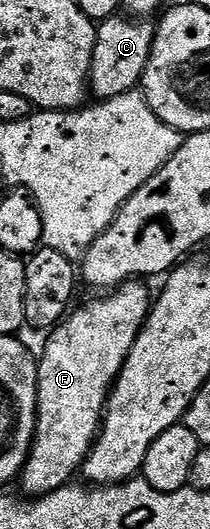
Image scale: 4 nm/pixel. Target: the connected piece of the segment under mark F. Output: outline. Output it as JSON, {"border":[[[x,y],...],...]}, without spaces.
{"border":[[[136,279],[127,281],[124,285],[120,285],[118,289],[108,292],[106,295],[99,295],[96,301],[91,301],[88,305],[83,305],[79,310],[76,308],[74,312],[63,318],[54,329],[50,330],[47,346],[43,349],[43,357],[38,362],[39,366],[39,406],[37,407],[37,423],[35,424],[35,440],[31,442],[31,453],[27,456],[27,461],[23,465],[21,474],[21,482],[23,481],[23,489],[28,498],[43,497],[47,493],[57,491],[61,486],[68,484],[72,480],[74,473],[78,474],[83,468],[83,464],[87,462],[87,456],[91,454],[91,448],[95,445],[95,438],[99,436],[99,430],[103,423],[103,414],[107,408],[107,399],[111,396],[111,386],[114,385],[116,379],[119,378],[119,372],[123,369],[123,364],[127,362],[129,351],[133,347],[133,343],[137,339],[139,332],[143,330],[143,325],[147,322],[147,315],[151,311],[153,304],[153,293],[150,293],[143,285],[142,280]]]}

